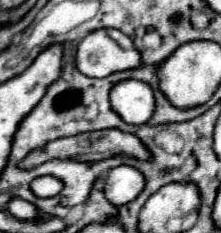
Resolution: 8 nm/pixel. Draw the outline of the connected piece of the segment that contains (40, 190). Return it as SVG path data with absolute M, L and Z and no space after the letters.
M37 177L31 183L31 189L37 197L55 197L61 193L61 181L57 181L57 177Z

